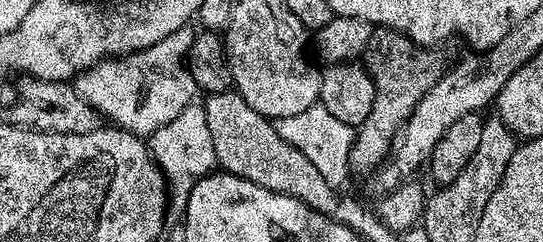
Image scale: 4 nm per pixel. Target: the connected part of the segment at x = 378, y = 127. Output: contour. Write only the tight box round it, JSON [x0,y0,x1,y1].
[349,26,447,172]

